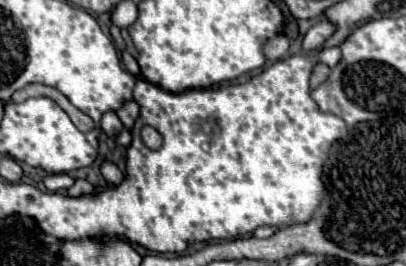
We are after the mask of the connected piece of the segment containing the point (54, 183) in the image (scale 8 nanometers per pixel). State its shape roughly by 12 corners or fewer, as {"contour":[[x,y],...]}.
{"contour":[[47,175],[43,179],[49,191],[71,187],[69,175]]}

